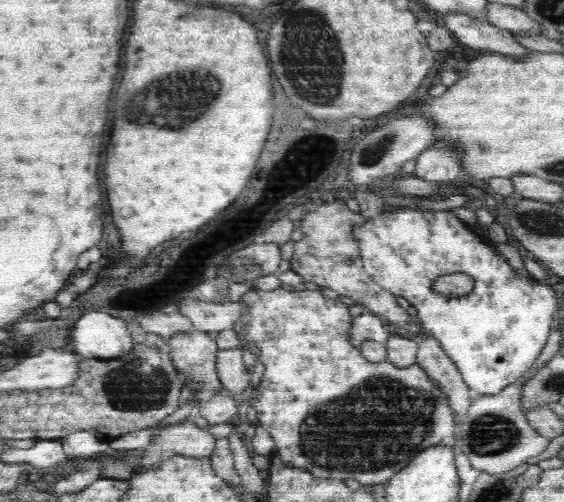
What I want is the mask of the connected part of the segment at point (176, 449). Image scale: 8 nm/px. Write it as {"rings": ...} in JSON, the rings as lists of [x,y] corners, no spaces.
{"rings":[[[185,420],[161,427],[151,437],[150,442],[144,450],[136,453],[140,464],[145,467],[157,464],[164,455],[209,457],[215,448],[216,439],[208,430]]]}

